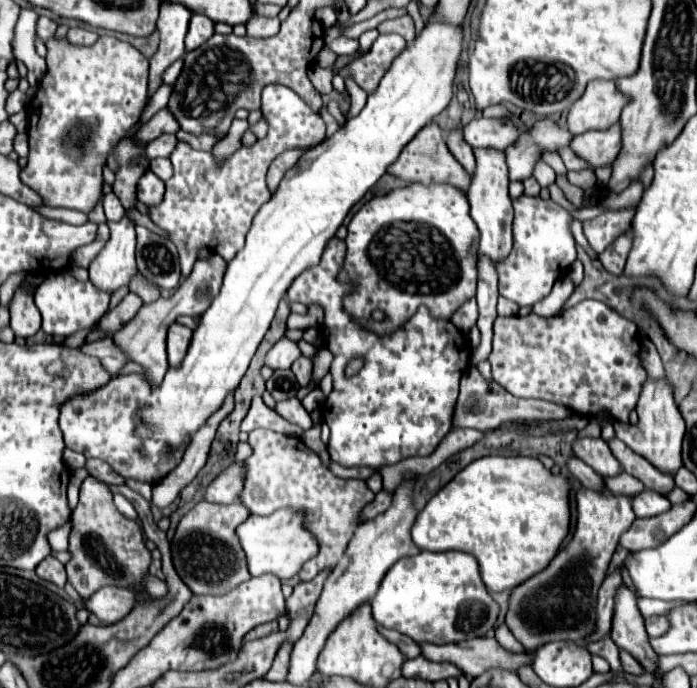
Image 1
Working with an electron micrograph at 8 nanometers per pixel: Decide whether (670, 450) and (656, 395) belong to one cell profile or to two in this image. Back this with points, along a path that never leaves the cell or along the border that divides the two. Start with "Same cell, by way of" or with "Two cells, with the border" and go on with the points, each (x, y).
Same cell, by way of (673, 444), (667, 404)

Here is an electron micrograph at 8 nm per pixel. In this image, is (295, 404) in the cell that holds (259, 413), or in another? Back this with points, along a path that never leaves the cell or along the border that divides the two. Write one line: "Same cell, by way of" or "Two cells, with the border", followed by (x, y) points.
Two cells, with the border (275, 408), (275, 411), (281, 417), (299, 425), (304, 430)

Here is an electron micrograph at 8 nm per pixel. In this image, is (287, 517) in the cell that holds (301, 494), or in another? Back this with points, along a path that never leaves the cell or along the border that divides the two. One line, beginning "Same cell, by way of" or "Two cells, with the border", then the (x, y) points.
Two cells, with the border (252, 514), (267, 516), (277, 511), (277, 509), (294, 507), (297, 511), (304, 513), (306, 528), (313, 532), (313, 535), (315, 535), (319, 542)

